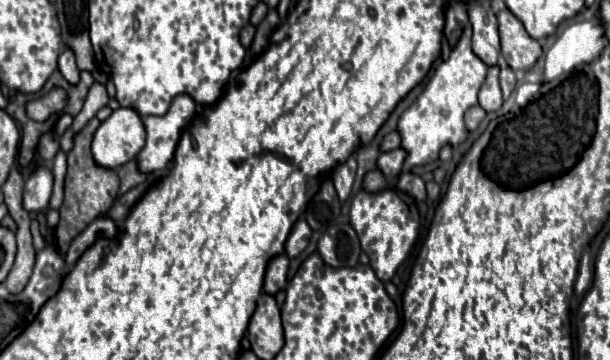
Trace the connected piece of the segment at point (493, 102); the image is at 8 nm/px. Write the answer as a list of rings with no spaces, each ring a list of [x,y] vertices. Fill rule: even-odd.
[[[491,66],[487,72],[487,80],[483,82],[479,90],[479,106],[485,112],[495,112],[501,108],[501,104],[503,104],[503,98],[501,98],[501,88],[499,88],[499,68]]]

